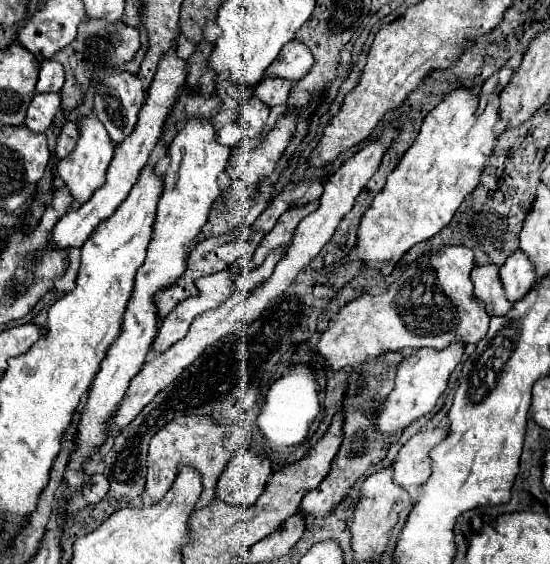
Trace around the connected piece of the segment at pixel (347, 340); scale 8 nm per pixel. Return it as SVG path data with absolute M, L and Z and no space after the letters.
M447 246L439 250L437 254L425 254L421 256L421 268L409 276L407 280L401 280L401 286L397 288L395 296L359 296L345 304L339 314L335 314L329 320L327 330L321 334L317 342L317 354L321 360L333 370L341 370L347 366L357 366L365 360L373 360L383 352L389 350L405 350L405 348L443 348L449 346L453 340L461 340L467 344L477 344L483 340L489 328L489 316L483 310L481 302L471 300L471 270L473 270L473 250L467 250L465 246Z

